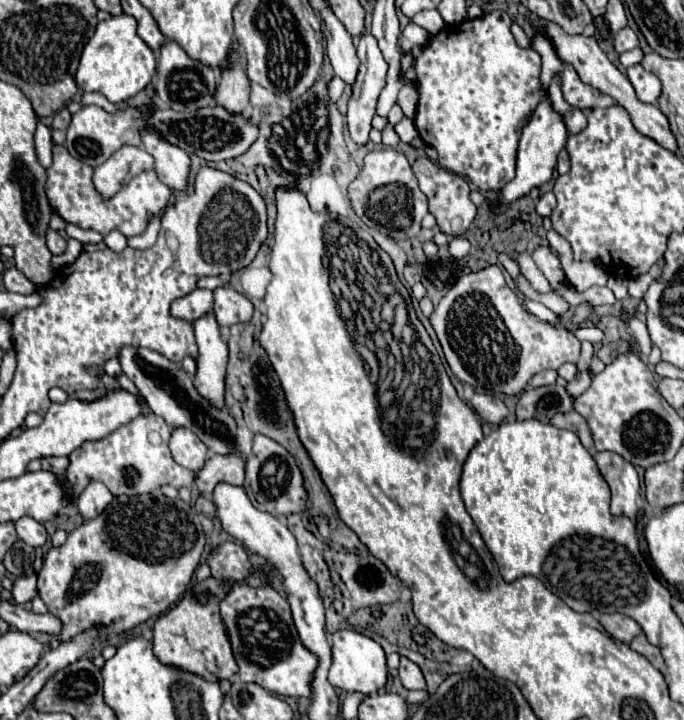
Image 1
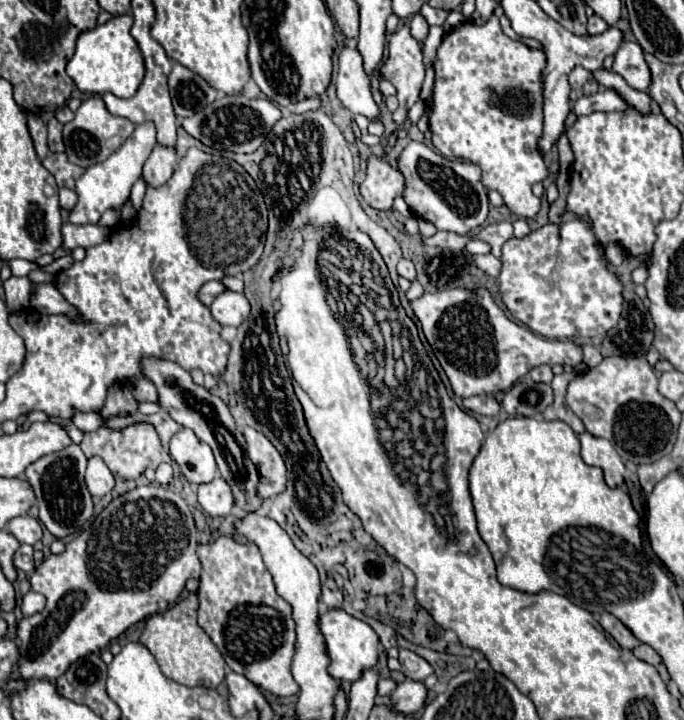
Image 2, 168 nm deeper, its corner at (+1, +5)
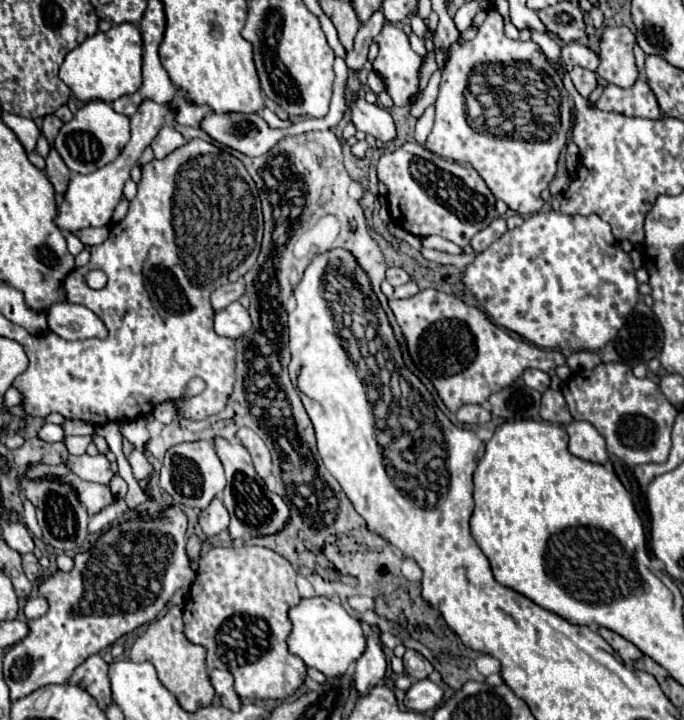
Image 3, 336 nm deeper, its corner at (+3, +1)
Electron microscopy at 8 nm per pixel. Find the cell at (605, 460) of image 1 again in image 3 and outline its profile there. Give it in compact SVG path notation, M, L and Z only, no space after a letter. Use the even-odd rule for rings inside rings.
M570 422L564 426L564 430L570 436L570 452L578 458L590 460L590 462L600 462L604 464L608 460L606 444L604 438L598 434L598 430L590 422Z

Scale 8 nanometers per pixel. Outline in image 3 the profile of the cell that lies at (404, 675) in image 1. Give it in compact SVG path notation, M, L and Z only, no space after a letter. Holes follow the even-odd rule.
M406 650L404 654L404 668L406 668L406 674L412 676L414 680L424 680L432 674L432 664L416 650Z

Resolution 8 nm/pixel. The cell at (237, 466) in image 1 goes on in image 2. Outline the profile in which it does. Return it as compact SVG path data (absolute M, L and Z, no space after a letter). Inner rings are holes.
M214 478L208 484L198 486L198 502L208 516L228 516L234 506L234 494L224 478Z

